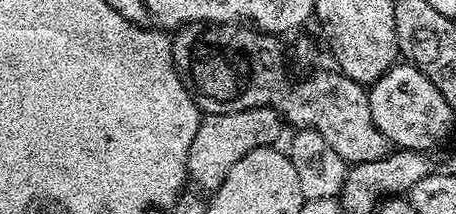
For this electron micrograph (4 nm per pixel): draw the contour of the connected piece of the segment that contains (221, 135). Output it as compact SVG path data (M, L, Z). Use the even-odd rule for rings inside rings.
M254 107L253 110L234 111L233 114L204 115L189 146L188 177L198 189L212 192L219 188L226 174L253 149L272 147L281 136L282 119L274 108Z

